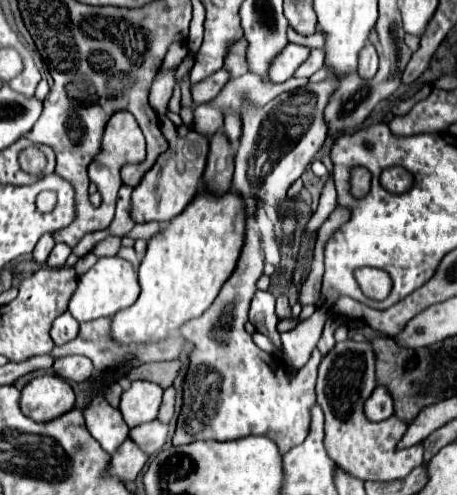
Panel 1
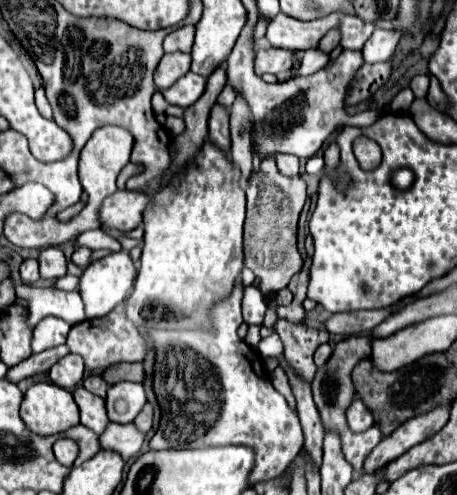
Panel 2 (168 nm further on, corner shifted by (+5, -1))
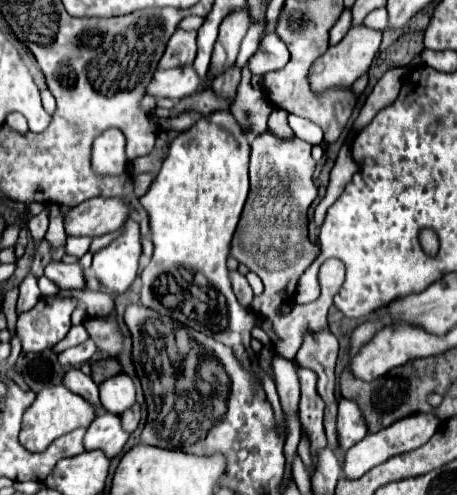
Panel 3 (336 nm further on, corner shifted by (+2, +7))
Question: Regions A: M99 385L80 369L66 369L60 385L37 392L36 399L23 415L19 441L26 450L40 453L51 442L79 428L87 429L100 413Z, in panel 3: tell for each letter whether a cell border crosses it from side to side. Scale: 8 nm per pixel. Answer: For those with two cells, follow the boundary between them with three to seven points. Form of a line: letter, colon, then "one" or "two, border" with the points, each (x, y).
A: two, border (61, 384), (90, 401), (98, 409)

